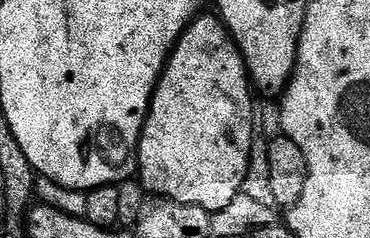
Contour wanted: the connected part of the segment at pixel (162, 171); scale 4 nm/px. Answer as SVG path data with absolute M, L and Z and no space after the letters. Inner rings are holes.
M197 16L187 25L152 93L152 103L144 119L144 130L140 132L138 181L145 194L165 197L183 205L202 207L213 214L230 207L231 201L245 188L244 180L252 165L254 93L250 88L244 57L232 34L219 16L204 16Z

